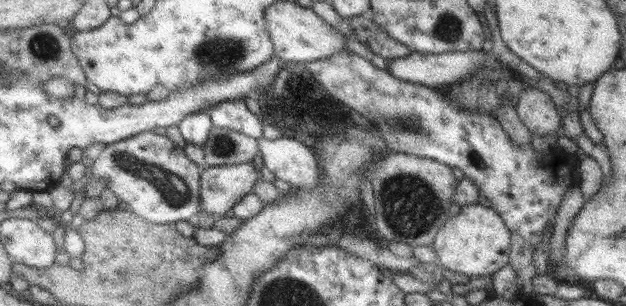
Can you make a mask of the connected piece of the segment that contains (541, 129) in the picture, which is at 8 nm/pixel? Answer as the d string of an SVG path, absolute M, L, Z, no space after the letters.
M527 85L517 99L515 109L529 132L552 139L556 137L562 117L546 92Z

